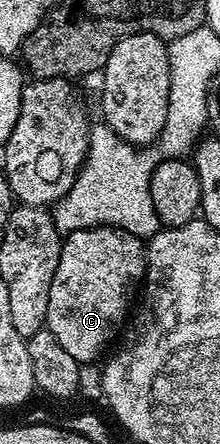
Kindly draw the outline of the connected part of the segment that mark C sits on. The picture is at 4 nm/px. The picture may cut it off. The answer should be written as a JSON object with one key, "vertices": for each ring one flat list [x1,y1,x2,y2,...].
{"vertices":[[113,225,73,231,66,234,62,242,61,259,57,259,57,272,53,274,53,287,49,287,45,327,57,335,57,343,61,343,73,359,95,363,108,352,107,344,120,336,128,320,131,288,135,284,136,288,145,277,145,245,129,231,116,229]]}

